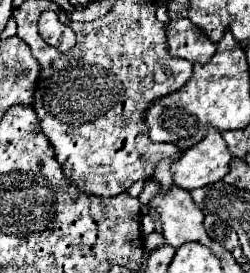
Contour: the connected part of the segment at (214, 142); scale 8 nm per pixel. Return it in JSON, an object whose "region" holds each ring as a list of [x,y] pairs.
{"region":[[[210,129],[198,145],[186,149],[172,163],[172,181],[188,191],[206,187],[220,181],[228,173],[230,159],[232,155],[220,131]]]}

